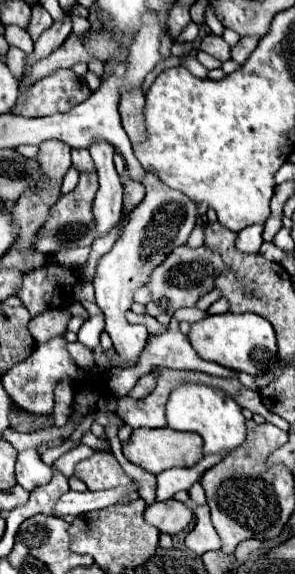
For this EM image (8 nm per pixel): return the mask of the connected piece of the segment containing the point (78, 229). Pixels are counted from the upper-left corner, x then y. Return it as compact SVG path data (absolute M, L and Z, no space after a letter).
M82 173L80 183L76 189L68 195L62 195L58 203L52 207L46 223L40 227L40 231L34 237L34 249L44 253L44 255L54 255L62 249L76 249L76 247L86 247L94 239L94 215L92 215L92 201L98 191L98 173Z

